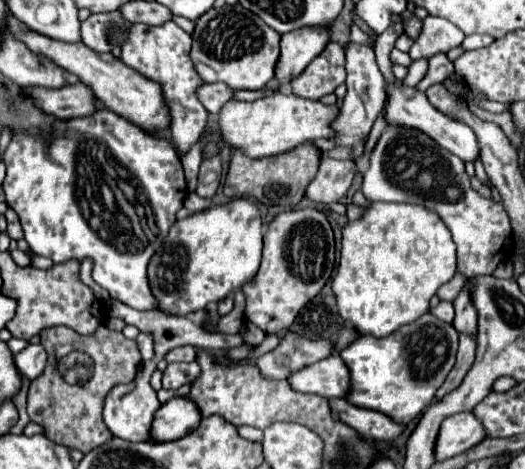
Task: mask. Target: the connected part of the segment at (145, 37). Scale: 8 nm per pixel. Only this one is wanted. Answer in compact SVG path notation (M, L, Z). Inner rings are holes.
M174 20L166 22L162 26L132 24L130 38L122 46L122 56L120 56L122 62L126 62L128 66L132 66L140 74L148 76L150 80L154 80L162 86L164 98L170 104L170 112L174 118L170 132L172 132L172 138L174 138L174 144L176 144L180 156L184 156L192 148L192 144L198 142L198 136L210 118L208 110L198 102L198 98L194 94L194 90L202 84L202 80L194 72L194 66L190 62L190 56L188 56L190 44L192 44L190 34L184 32Z

